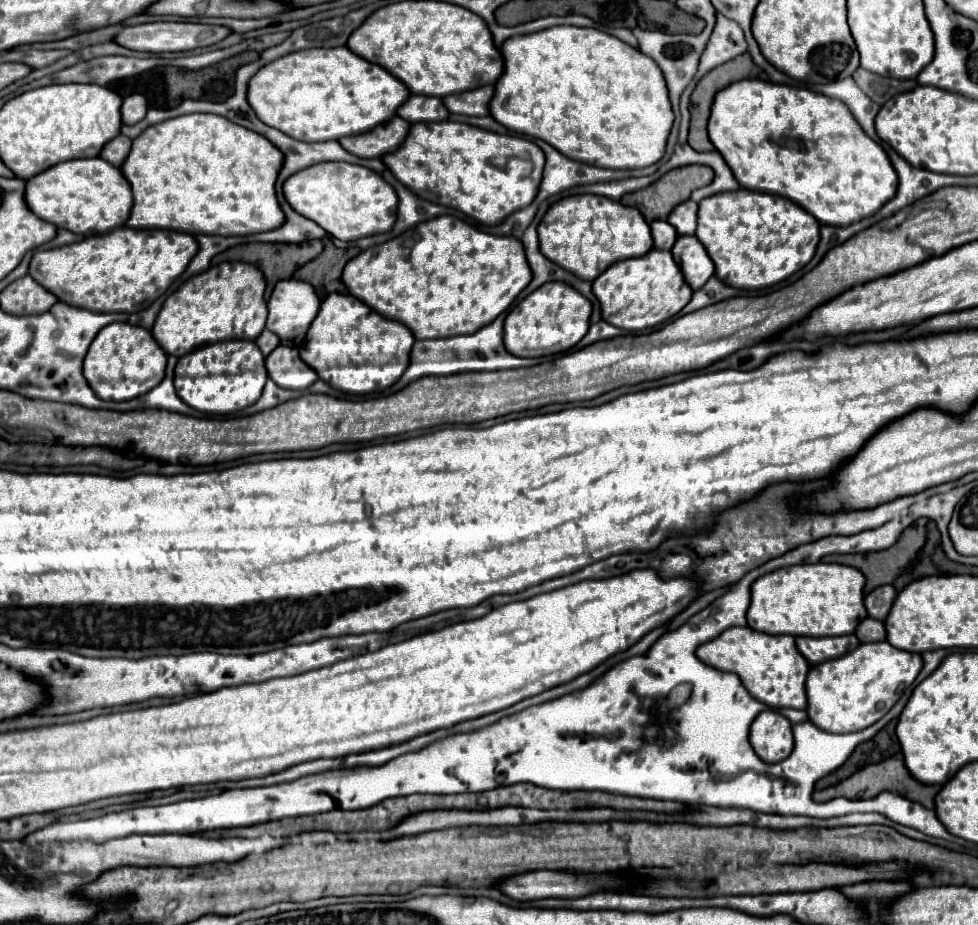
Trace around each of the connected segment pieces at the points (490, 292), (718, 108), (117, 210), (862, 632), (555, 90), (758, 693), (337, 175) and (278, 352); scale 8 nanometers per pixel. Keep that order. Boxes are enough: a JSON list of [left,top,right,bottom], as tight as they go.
[[343,216,531,338],[707,80,897,224],[25,158,133,236],[855,618,887,642],[489,26,673,170],[697,626,809,708],[283,162,397,240],[265,346,317,390]]

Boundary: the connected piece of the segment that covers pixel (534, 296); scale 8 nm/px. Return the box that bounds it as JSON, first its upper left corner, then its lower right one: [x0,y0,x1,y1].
[505,282,591,358]

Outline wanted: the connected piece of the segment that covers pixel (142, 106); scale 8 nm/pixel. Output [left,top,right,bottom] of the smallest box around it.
[121,94,147,124]

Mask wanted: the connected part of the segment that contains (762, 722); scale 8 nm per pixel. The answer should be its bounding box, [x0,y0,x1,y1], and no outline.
[749,710,793,762]

